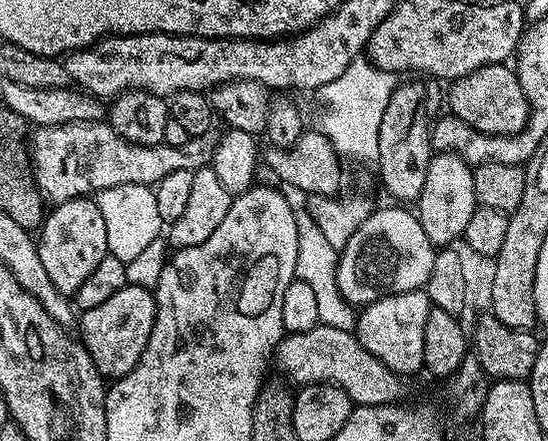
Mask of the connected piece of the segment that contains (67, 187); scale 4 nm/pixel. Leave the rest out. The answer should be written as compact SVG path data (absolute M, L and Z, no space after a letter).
M93 120L92 122L68 122L67 124L57 124L56 126L48 126L47 128L35 127L34 132L34 172L32 168L32 179L38 186L38 191L42 193L43 197L51 205L63 204L69 200L75 200L77 196L89 197L91 194L97 194L108 190L112 186L124 186L125 184L148 184L156 186L164 178L168 178L168 174L173 174L175 170L188 170L189 172L195 172L198 168L207 167L214 159L214 148L219 142L219 137L215 135L213 131L208 131L203 136L192 136L188 142L184 142L184 146L168 146L166 143L153 144L152 146L146 146L144 144L133 144L128 142L122 137L119 132L112 127L109 122L103 122L102 120Z

